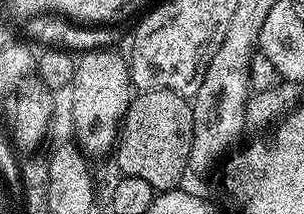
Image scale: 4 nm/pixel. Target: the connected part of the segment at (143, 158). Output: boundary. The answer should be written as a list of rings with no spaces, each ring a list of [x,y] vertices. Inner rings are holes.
[[[151,90],[137,92],[129,103],[125,119],[121,121],[121,130],[117,137],[115,153],[117,152],[117,168],[121,176],[143,178],[158,193],[172,192],[190,171],[189,155],[193,141],[193,105],[188,99],[171,90]]]

